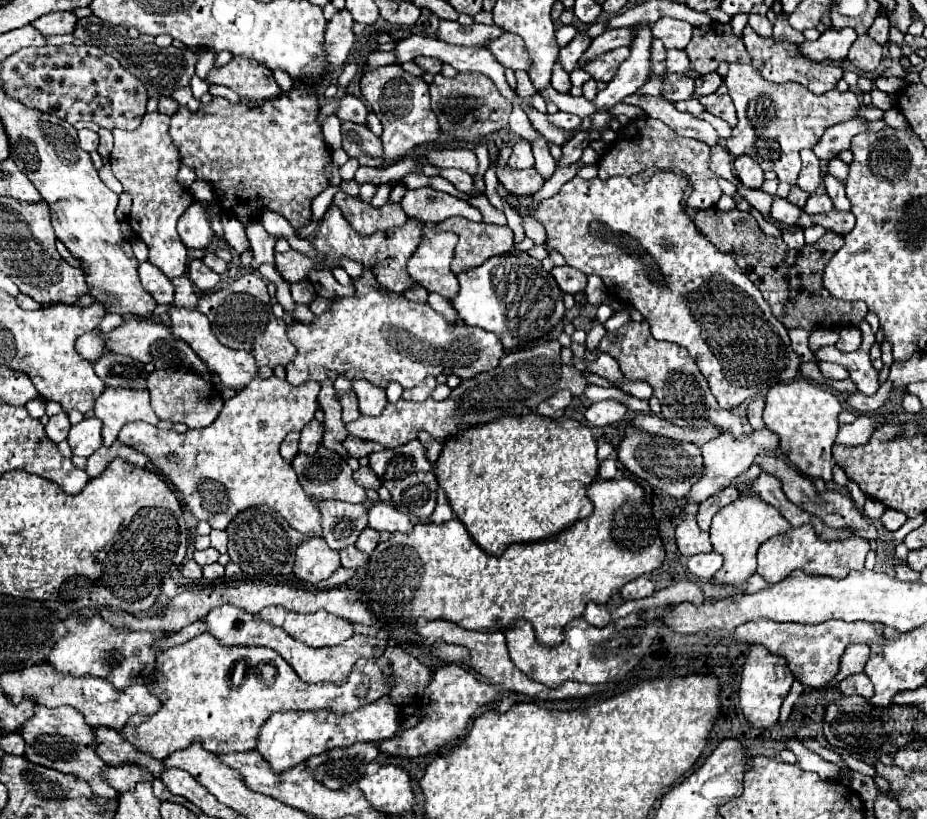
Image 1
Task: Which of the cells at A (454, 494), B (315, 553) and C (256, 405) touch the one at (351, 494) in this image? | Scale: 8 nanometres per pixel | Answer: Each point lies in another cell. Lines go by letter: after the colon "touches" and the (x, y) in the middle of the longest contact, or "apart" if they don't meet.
A: apart
B: apart
C: touches (301, 484)

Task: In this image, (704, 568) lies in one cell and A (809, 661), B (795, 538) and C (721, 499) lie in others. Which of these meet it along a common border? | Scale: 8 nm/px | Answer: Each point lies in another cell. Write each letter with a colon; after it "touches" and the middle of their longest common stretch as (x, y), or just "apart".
A: apart
B: apart
C: apart

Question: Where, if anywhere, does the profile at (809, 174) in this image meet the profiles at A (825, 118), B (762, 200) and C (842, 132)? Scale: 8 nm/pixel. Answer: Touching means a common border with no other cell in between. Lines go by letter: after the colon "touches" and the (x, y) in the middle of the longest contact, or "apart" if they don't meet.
A: touches (800, 161)
B: apart
C: touches (816, 154)

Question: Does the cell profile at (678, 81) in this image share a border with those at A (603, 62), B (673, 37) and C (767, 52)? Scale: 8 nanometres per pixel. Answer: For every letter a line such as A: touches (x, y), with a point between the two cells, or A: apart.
A: apart
B: apart
C: apart

